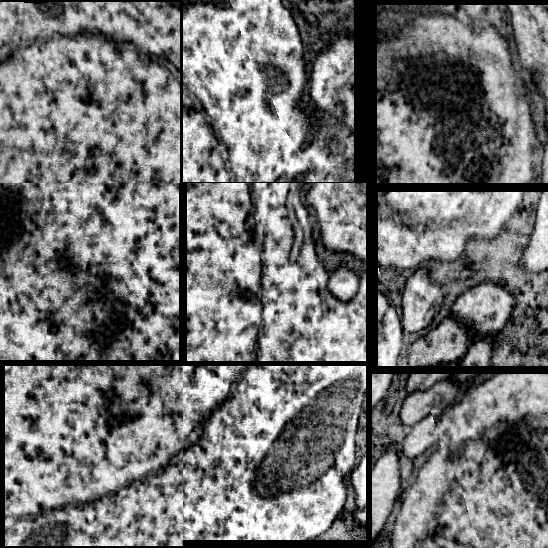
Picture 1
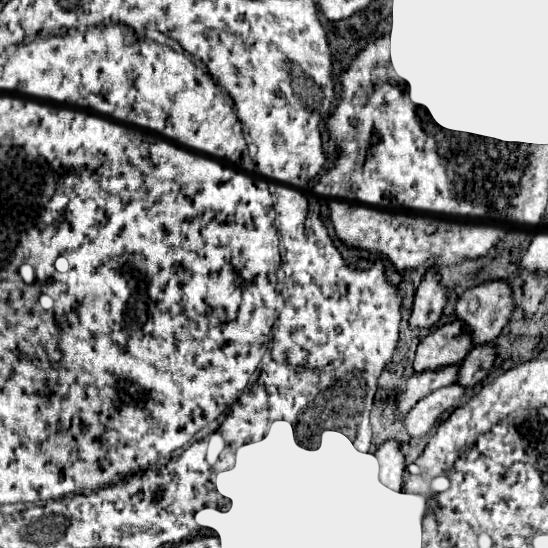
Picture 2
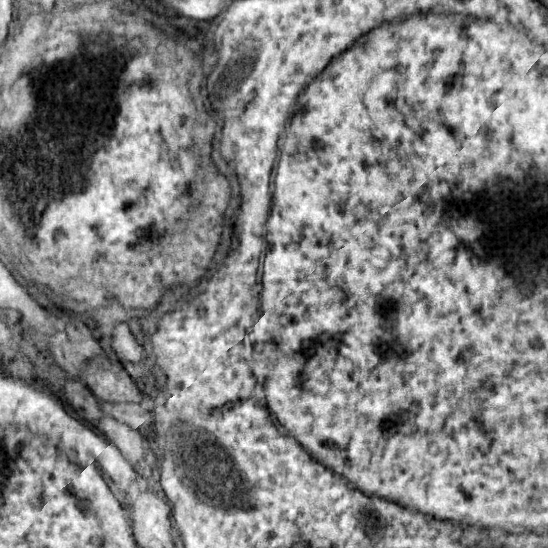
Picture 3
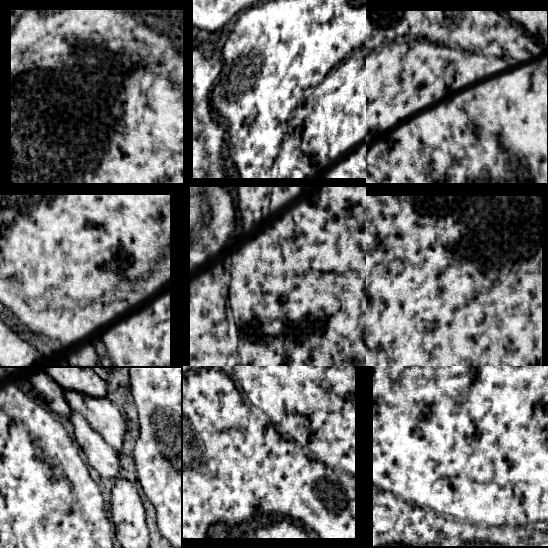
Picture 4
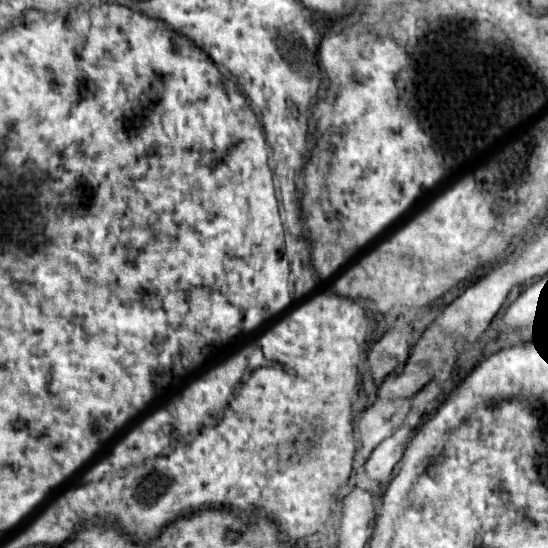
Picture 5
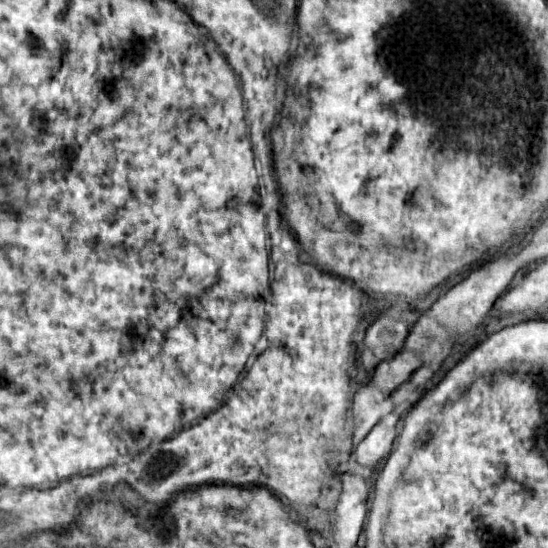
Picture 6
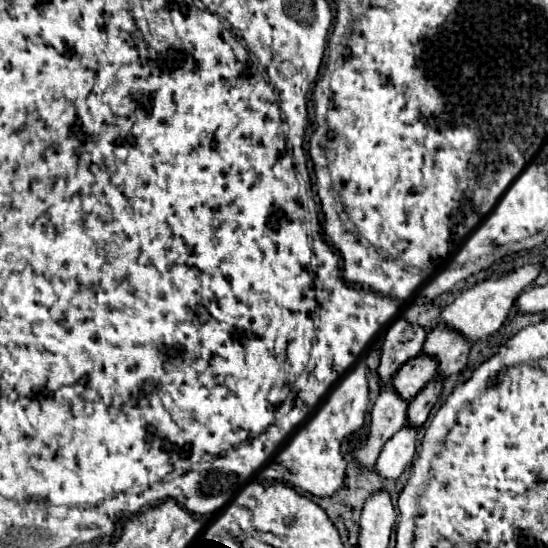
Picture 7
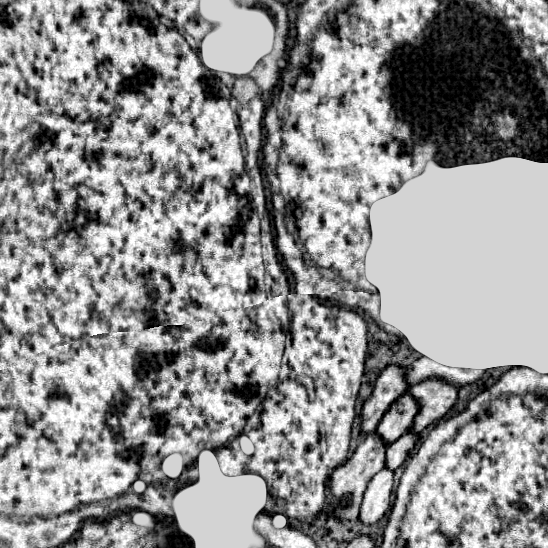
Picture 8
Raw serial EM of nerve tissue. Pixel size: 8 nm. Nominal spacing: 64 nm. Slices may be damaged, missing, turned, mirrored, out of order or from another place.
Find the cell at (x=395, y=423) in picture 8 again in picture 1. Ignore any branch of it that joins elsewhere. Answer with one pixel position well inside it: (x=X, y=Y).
(x=451, y=341)

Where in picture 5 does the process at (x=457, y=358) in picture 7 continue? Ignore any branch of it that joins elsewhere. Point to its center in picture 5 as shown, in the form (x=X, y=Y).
(x=439, y=352)

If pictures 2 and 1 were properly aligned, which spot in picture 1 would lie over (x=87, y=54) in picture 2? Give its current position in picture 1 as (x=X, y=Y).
(x=68, y=56)

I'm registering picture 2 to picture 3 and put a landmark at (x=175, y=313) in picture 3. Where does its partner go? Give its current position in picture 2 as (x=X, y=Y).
(x=368, y=288)

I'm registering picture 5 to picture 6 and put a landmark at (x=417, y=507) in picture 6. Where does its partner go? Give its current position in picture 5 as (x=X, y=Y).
(x=418, y=535)

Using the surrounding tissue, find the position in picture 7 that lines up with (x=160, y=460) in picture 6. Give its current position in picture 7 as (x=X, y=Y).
(x=208, y=478)

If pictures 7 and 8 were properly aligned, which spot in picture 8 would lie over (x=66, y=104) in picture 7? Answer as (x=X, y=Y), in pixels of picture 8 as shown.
(x=31, y=122)

